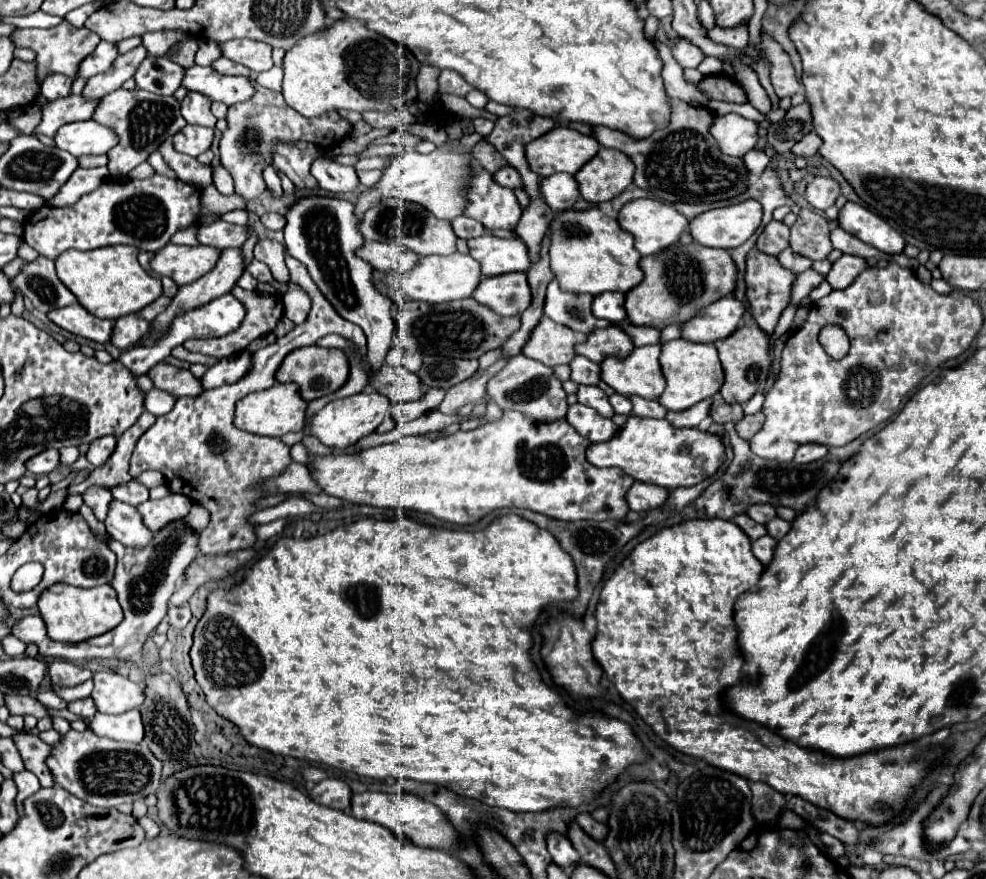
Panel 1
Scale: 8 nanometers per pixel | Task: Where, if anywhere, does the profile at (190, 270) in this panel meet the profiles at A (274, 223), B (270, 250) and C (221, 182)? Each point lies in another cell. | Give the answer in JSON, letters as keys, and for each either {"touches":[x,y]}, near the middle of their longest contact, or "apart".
{"A":"apart","B":"apart","C":"apart"}

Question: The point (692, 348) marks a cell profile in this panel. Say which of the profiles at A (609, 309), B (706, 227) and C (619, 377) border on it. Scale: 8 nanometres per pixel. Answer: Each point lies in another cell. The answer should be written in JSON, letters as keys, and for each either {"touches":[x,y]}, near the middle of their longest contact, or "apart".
{"A":"apart","B":"apart","C":{"touches":[662,372]}}

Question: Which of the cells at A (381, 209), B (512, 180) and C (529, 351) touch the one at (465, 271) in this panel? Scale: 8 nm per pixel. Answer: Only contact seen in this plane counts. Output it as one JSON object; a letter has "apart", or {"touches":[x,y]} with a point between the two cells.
{"A":{"touches":[438,254]},"B":"apart","C":"apart"}

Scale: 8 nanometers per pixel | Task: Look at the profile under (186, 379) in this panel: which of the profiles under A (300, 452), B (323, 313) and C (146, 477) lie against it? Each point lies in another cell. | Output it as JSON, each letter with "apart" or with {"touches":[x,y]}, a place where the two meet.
{"A":"apart","B":{"touches":[189,396]},"C":"apart"}

